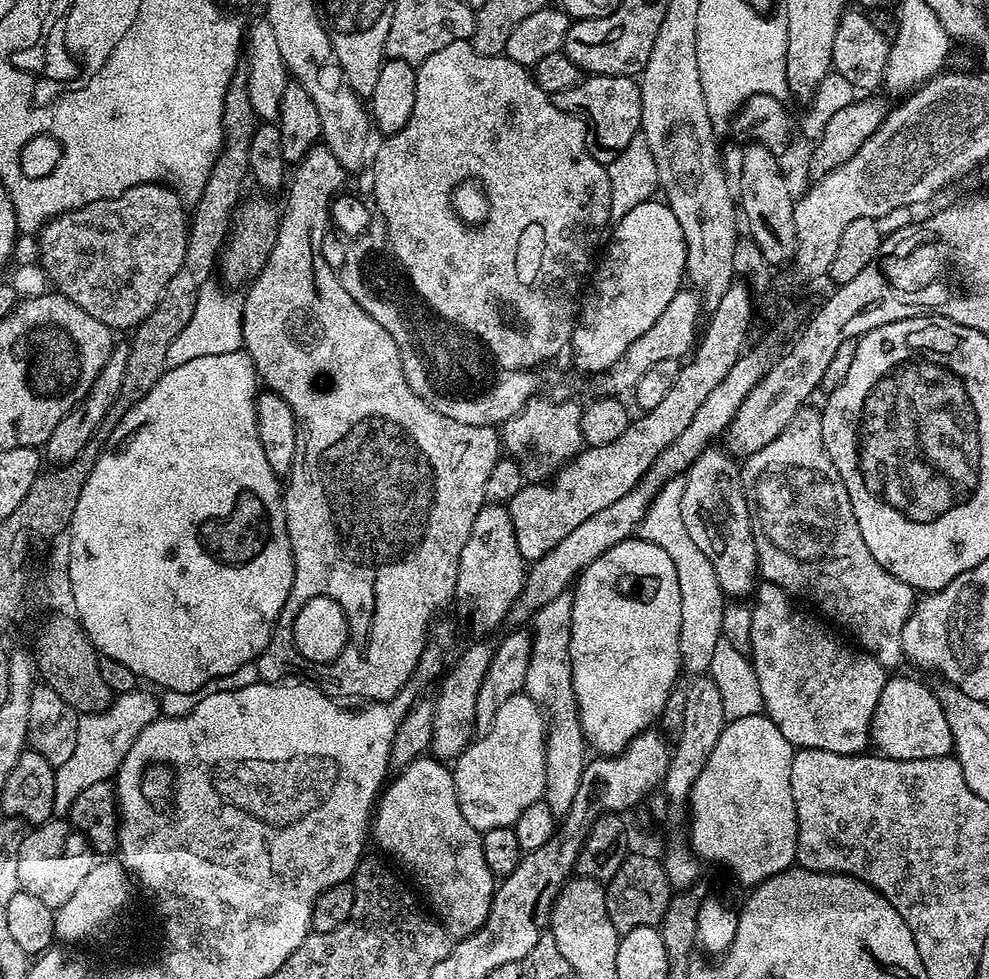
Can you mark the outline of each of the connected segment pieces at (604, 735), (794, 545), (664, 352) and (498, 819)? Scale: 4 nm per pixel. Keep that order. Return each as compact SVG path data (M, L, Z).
M629 538L618 542L618 546L610 546L590 566L586 566L574 584L572 592L572 637L570 638L570 662L572 663L572 681L576 705L580 711L580 721L585 741L597 748L600 756L616 756L638 734L649 731L664 713L666 698L670 698L670 690L677 687L679 676L682 676L680 658L680 627L682 626L682 594L678 590L678 573L674 570L674 562L666 555L662 546L654 546L648 540Z
M812 406L800 408L790 426L786 426L786 430L782 430L782 434L778 434L770 446L762 446L762 450L743 461L740 481L752 519L759 575L789 596L817 604L833 625L841 624L853 636L851 639L863 651L869 652L885 670L896 670L892 668L903 665L902 626L906 626L906 618L912 612L918 596L909 584L894 578L894 574L874 562L874 554L870 554L862 538L862 530L858 530L858 518L854 518L850 494L846 494L842 474L838 474L834 462L830 462L830 454L822 442L820 412L812 409Z
M681 290L674 294L673 300L666 306L666 310L658 318L658 322L654 322L654 326L650 326L650 330L646 330L646 334L642 334L632 343L626 350L626 354L622 354L622 358L614 367L599 377L601 388L599 391L604 394L631 393L636 387L638 378L642 378L642 374L646 374L646 370L650 370L650 366L667 360L683 361L693 351L698 340L698 329L702 324L700 308L702 309L702 297L699 292Z
M527 694L506 698L494 714L490 730L456 757L452 768L458 806L470 826L483 834L498 826L513 827L522 810L544 800L546 786L546 721Z

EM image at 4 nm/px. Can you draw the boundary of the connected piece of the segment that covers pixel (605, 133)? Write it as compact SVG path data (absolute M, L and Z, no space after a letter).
M585 75L580 83L570 86L570 90L551 93L554 106L577 116L588 129L592 157L607 166L618 158L637 133L640 132L642 118L642 98L639 83L631 76Z

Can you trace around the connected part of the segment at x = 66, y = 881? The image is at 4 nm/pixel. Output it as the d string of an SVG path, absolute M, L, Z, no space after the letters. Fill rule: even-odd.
M53 818L42 825L33 827L25 835L18 850L18 882L23 891L34 894L45 906L58 910L70 897L74 890L82 886L86 874L90 874L94 863L94 853L88 839L73 828L64 818Z

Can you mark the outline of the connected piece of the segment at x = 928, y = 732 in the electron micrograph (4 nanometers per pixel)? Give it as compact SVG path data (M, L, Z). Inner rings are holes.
M893 675L884 683L882 698L874 710L870 744L879 755L895 760L942 758L954 752L950 722L946 722L946 714L935 691L927 688L922 681L911 680L908 676Z

